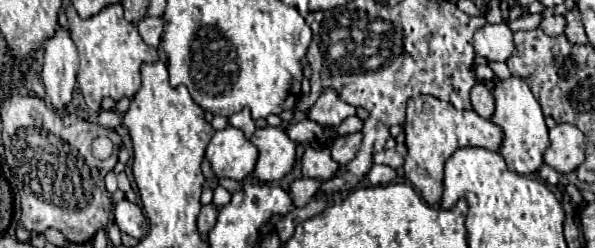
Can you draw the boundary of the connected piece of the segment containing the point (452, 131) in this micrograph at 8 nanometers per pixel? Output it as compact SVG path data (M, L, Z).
M416 95L408 101L404 131L406 131L406 147L408 147L404 171L410 183L414 185L414 189L424 197L428 205L440 203L442 191L444 191L442 187L444 163L456 149L484 147L490 151L498 151L504 137L498 125L494 125L490 119L480 117L474 109L458 111L450 103L430 97L430 95Z

